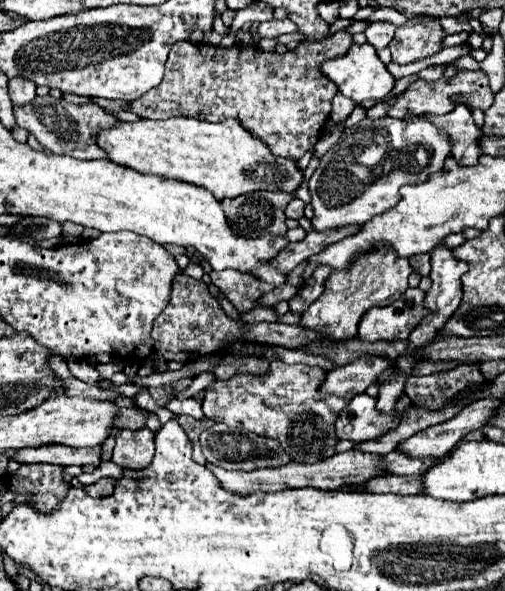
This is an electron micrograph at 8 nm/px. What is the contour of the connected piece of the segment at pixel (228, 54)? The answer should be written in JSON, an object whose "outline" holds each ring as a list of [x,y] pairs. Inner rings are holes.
{"outline":[[[252,31],[252,41],[248,45],[230,45],[230,47],[210,47],[206,43],[190,43],[178,41],[170,49],[170,57],[166,63],[166,75],[162,83],[140,99],[128,103],[128,111],[144,117],[144,119],[168,119],[168,117],[196,117],[206,121],[224,121],[238,119],[244,129],[252,135],[260,137],[272,149],[276,157],[292,157],[300,159],[306,151],[312,151],[318,139],[322,137],[322,127],[330,115],[332,97],[338,93],[336,85],[320,73],[320,65],[326,59],[334,59],[352,45],[352,37],[346,31],[338,31],[328,41],[318,41],[316,45],[304,41],[294,51],[286,51],[284,55],[266,53],[258,49],[258,33]]]}

